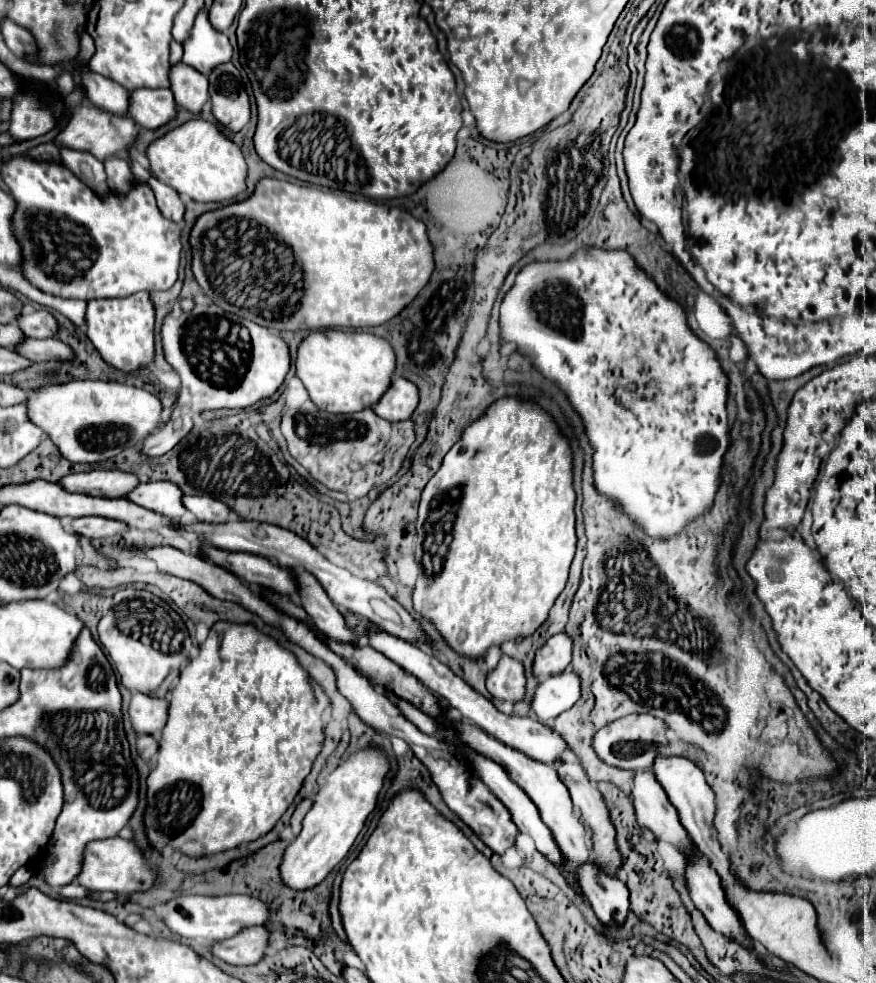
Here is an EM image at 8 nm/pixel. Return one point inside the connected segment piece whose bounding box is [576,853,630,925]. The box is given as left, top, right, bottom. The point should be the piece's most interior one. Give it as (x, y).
(608, 896)

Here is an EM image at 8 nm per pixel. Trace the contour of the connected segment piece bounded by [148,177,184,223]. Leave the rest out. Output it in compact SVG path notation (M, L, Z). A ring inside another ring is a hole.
M150 177L148 179L154 195L156 195L156 201L158 201L158 209L162 211L164 217L180 223L182 221L182 215L184 215L184 203L180 201L178 193L172 191L168 185L160 183L156 177Z

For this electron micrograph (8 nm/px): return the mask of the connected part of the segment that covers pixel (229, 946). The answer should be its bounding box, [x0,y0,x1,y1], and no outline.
[212,927,268,965]

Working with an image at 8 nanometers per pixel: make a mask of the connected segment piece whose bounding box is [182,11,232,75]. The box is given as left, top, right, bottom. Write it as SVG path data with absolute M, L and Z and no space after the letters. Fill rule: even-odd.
M200 11L192 37L184 43L184 63L196 71L208 75L216 65L228 63L232 59L232 45L224 33L212 29L206 11Z

